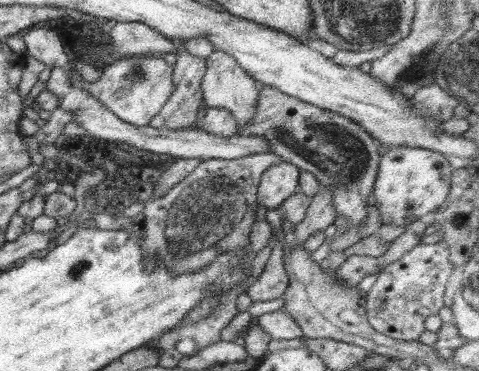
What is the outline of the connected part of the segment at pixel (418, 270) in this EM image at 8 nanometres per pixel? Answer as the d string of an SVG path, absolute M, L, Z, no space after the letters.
M437 242L419 244L398 262L388 264L366 293L366 314L370 326L389 338L419 341L425 331L424 320L444 306L444 289L451 276L450 252Z

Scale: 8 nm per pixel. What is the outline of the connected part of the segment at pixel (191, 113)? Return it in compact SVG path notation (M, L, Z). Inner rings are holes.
M174 39L173 45L176 49L176 62L173 67L173 83L175 89L170 98L157 114L153 126L169 129L188 129L192 128L194 121L200 121L201 111L204 107L201 80L205 73L205 58L200 58L190 54L183 47L182 39Z

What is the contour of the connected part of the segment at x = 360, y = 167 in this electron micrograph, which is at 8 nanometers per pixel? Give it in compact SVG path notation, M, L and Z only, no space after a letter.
M258 83L258 87L256 114L247 125L242 128L237 126L236 133L244 136L263 136L269 142L270 153L281 156L282 160L294 164L299 169L311 172L322 187L331 190L330 198L336 216L347 218L349 227L346 232L352 228L360 228L366 220L366 206L375 201L373 188L382 156L379 144L358 123L341 114L305 103L264 83Z

